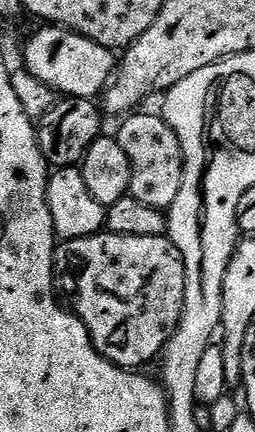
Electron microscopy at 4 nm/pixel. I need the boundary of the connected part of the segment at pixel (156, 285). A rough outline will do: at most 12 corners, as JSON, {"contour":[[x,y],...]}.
{"contour":[[169,235],[69,241],[73,311],[121,368],[161,357],[186,266]]}

